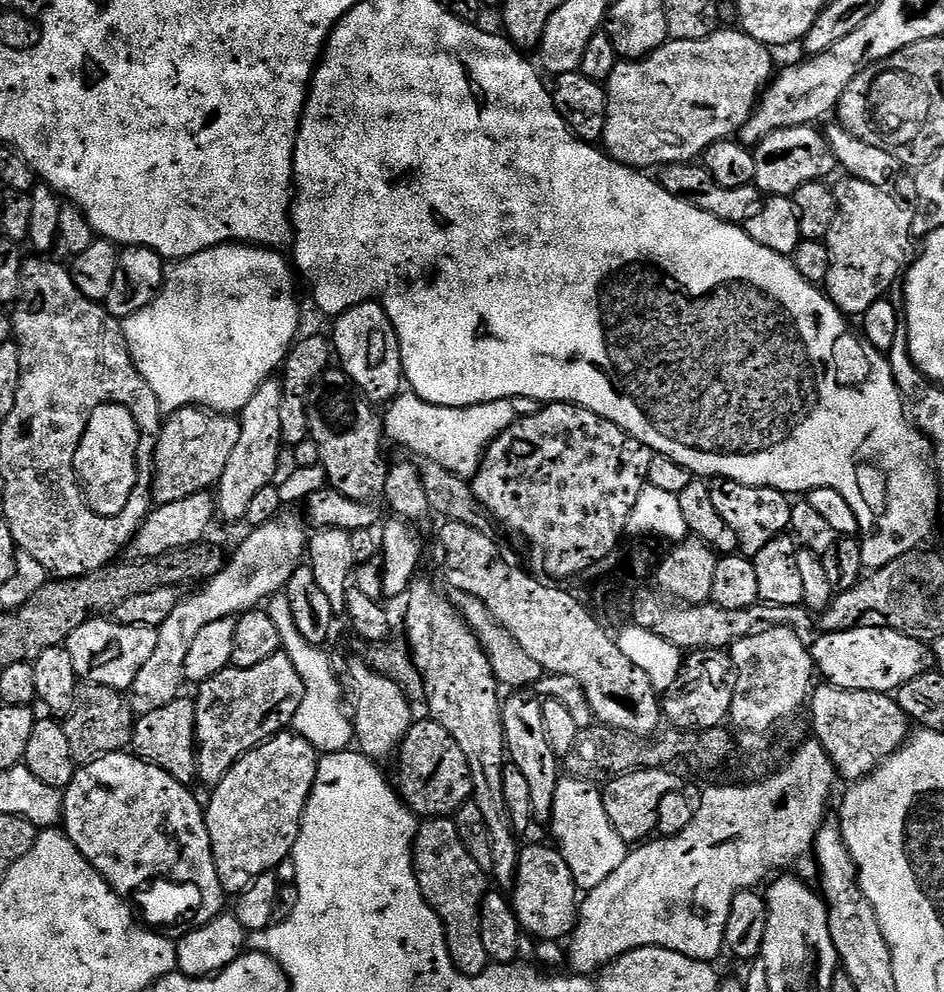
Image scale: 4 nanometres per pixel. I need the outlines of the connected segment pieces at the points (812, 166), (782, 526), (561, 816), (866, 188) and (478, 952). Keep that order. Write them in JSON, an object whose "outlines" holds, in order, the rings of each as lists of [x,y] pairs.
{"outlines":[[[[803,124],[797,128],[787,128],[778,132],[771,132],[767,138],[755,145],[754,183],[761,193],[768,196],[795,197],[802,186],[819,180],[829,179],[832,171],[837,171],[838,165],[832,148],[828,145],[827,135],[819,132],[819,127]]],[[[718,476],[708,484],[708,489],[718,514],[722,514],[730,530],[734,530],[734,535],[738,537],[739,551],[749,558],[754,558],[758,550],[763,550],[771,540],[785,535],[792,527],[790,514],[793,501],[777,488],[746,486],[742,482]]],[[[561,777],[554,794],[550,830],[553,830],[555,843],[574,875],[577,889],[582,892],[596,889],[618,866],[622,866],[630,851],[606,815],[603,791],[589,780]]],[[[844,178],[841,184],[835,185],[835,190],[838,214],[826,241],[830,250],[826,291],[845,316],[860,318],[874,302],[891,293],[888,291],[892,283],[901,279],[909,263],[908,247],[914,243],[914,208],[911,203],[903,204],[892,190],[870,186],[870,182]]],[[[428,818],[417,827],[412,864],[416,867],[418,886],[426,902],[442,922],[456,971],[467,976],[481,976],[490,967],[480,933],[480,908],[490,891],[490,876],[474,862],[462,844],[455,819]]]]}

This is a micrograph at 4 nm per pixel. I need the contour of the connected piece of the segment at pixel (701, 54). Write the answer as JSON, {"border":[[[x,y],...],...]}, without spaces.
{"border":[[[718,30],[706,38],[698,38],[697,40],[669,39],[667,44],[662,45],[658,50],[654,50],[642,60],[620,60],[614,66],[614,70],[606,82],[608,105],[606,106],[606,126],[604,127],[604,138],[602,141],[603,151],[607,152],[618,163],[625,164],[627,168],[637,170],[652,170],[648,168],[653,168],[653,170],[659,170],[666,164],[693,163],[697,158],[703,157],[712,144],[717,144],[720,140],[729,139],[733,134],[739,133],[744,123],[756,111],[761,95],[774,75],[774,67],[772,68],[772,56],[768,53],[771,52],[769,45],[750,38],[743,30],[735,30],[736,32],[724,31]]]}

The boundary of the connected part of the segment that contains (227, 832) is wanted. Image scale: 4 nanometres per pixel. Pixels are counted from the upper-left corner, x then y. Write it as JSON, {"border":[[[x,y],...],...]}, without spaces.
{"border":[[[285,730],[277,736],[269,736],[263,744],[247,752],[222,778],[222,782],[211,789],[212,801],[206,804],[204,821],[210,834],[218,882],[225,893],[235,894],[246,890],[254,878],[273,871],[283,859],[291,857],[292,847],[300,833],[304,807],[316,781],[317,763],[318,753],[314,745],[305,736]]]}

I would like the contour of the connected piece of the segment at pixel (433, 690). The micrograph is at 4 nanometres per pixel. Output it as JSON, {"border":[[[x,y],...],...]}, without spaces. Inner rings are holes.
{"border":[[[423,578],[413,580],[412,587],[406,593],[407,600],[408,613],[404,616],[404,624],[408,627],[406,639],[424,683],[423,699],[428,700],[427,715],[446,726],[450,738],[454,738],[462,754],[466,754],[466,762],[470,762],[471,801],[482,810],[490,834],[493,858],[490,876],[495,883],[497,880],[501,884],[501,889],[511,889],[516,883],[522,844],[516,841],[519,840],[518,834],[512,828],[502,791],[506,763],[504,713],[498,703],[501,689],[490,666],[490,658],[486,650],[482,650],[472,625],[460,615],[460,609],[430,581]]]}

